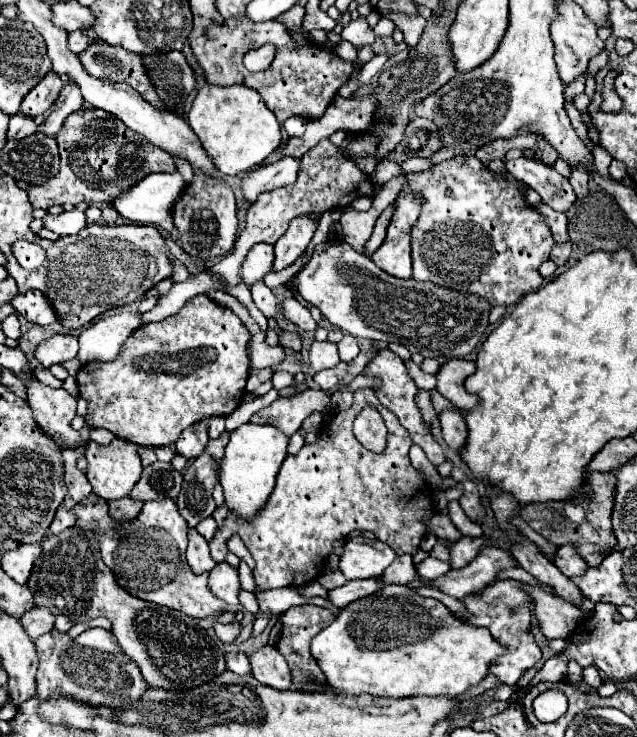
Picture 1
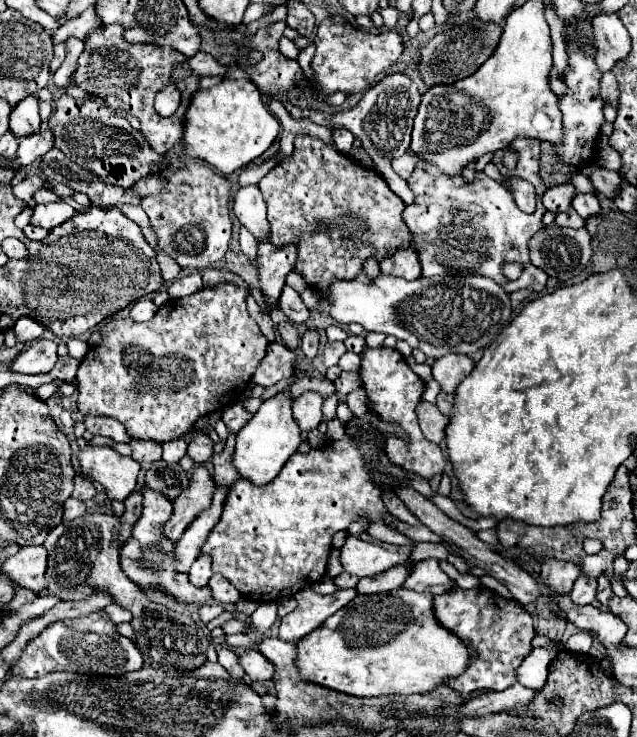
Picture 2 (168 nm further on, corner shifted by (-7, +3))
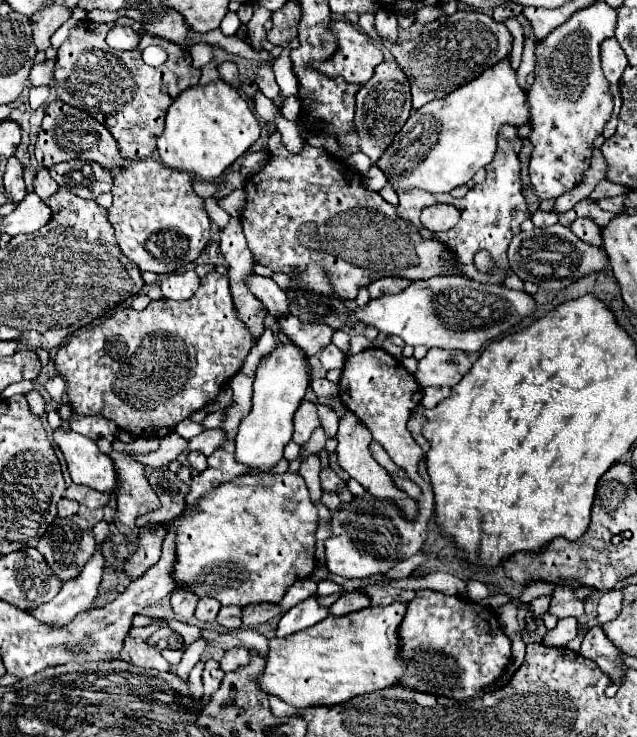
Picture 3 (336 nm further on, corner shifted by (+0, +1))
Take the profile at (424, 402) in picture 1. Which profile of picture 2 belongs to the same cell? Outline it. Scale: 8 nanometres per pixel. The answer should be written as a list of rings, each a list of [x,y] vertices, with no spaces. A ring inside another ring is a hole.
[[[425,400],[417,405],[416,414],[423,435],[439,445],[445,439],[445,425],[449,423],[449,417],[443,415],[435,404]]]

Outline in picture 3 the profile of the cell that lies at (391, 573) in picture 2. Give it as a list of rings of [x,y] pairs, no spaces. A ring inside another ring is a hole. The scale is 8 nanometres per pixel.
[[[348,591],[344,593],[332,607],[332,615],[346,615],[346,613],[352,613],[352,611],[358,611],[358,609],[364,609],[370,605],[370,599],[368,595],[360,593],[360,591]]]

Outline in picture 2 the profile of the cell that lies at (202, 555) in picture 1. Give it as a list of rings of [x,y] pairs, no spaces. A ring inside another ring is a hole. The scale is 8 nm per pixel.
[[[199,555],[199,559],[191,565],[189,581],[195,587],[205,587],[209,583],[211,575],[213,575],[213,571],[211,571],[211,557],[209,555]]]

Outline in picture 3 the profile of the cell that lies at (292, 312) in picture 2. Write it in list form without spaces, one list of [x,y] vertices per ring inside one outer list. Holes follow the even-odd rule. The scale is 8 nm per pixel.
[[[254,275],[252,279],[248,279],[248,285],[252,287],[252,293],[270,311],[270,315],[274,315],[274,317],[286,317],[290,313],[290,307],[288,307],[290,301],[288,301],[286,293],[276,285],[276,281],[272,281],[270,277],[258,277],[258,275]]]

